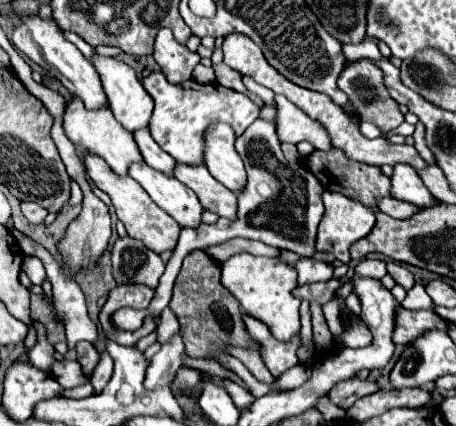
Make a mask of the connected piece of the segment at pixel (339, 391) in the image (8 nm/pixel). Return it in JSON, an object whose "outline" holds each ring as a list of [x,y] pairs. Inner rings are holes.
{"outline":[[[349,379],[349,381],[341,381],[341,385],[335,385],[329,393],[329,401],[341,409],[349,409],[355,399],[363,397],[363,395],[369,395],[377,391],[377,387],[373,383],[367,383],[367,381],[359,381],[359,379]]]}

